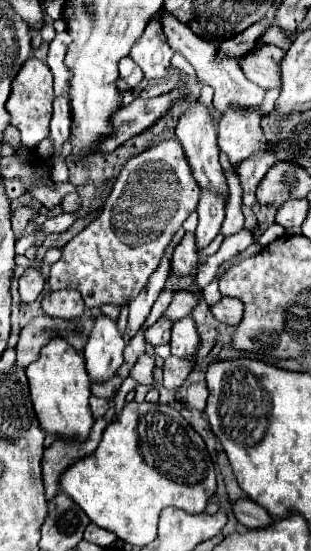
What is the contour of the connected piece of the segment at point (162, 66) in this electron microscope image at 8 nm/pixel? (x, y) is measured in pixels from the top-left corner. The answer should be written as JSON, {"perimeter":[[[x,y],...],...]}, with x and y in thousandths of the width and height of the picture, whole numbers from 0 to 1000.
{"perimeter":[[[502,33],[482,36],[463,62],[431,76],[418,105],[457,123],[469,145],[521,145],[553,123],[553,87],[534,80],[534,65]]]}

